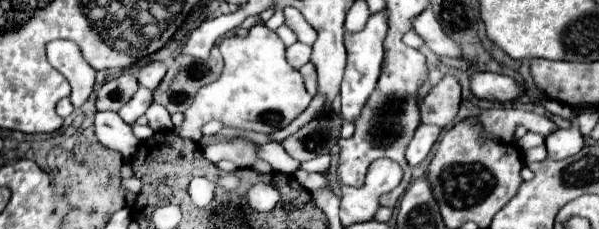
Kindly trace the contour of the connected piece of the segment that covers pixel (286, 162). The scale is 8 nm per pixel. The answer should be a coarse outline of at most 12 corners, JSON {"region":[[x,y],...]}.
{"region":[[280,143],[260,145],[260,159],[278,173],[298,171],[300,163]]}

